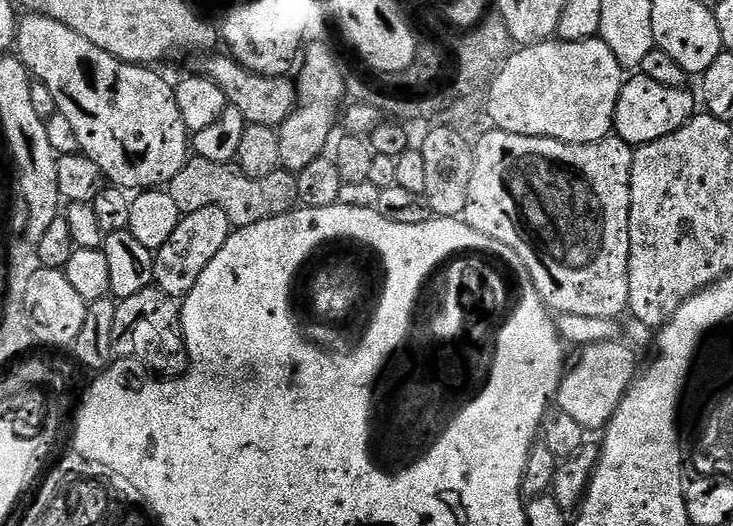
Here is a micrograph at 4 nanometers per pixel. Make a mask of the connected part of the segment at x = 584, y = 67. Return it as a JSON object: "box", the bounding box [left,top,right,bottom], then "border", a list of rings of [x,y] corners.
{"box":[486,39,626,144],"border":[[[551,39],[541,40],[538,44],[529,44],[521,47],[519,50],[513,51],[500,73],[497,74],[495,80],[492,81],[487,89],[488,106],[486,102],[486,116],[493,120],[495,127],[502,132],[510,134],[522,134],[523,136],[541,136],[542,138],[554,138],[561,140],[567,144],[593,144],[599,140],[604,140],[613,131],[616,122],[616,107],[618,106],[618,98],[620,91],[626,79],[625,69],[620,67],[618,58],[614,58],[614,50],[610,50],[610,46],[606,46],[606,42],[602,39],[583,40],[582,42],[566,42],[565,40]]]}

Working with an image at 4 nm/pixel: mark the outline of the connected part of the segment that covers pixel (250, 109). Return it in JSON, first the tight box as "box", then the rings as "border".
{"box":[203,55,298,129],"border":[[[209,55],[205,59],[209,60],[205,62],[203,71],[208,79],[213,80],[219,86],[222,94],[226,94],[228,107],[238,110],[238,114],[242,114],[246,123],[279,129],[293,119],[298,101],[296,86],[291,79],[254,75],[241,67],[236,60],[232,59],[231,55],[216,55]]]}

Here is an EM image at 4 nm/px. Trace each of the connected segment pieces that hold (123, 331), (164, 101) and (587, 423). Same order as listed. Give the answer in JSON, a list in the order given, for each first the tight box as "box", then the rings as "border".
[{"box":[114,286,190,378],"border":[[[149,286],[130,294],[130,298],[116,304],[114,314],[114,353],[122,360],[137,360],[139,364],[151,370],[160,378],[179,378],[190,367],[190,345],[184,340],[184,327],[180,310],[182,304],[175,296],[167,296],[163,290]]]},{"box":[14,14,190,194],"border":[[[24,14],[19,17],[16,25],[14,52],[18,59],[24,63],[25,68],[28,69],[28,75],[32,77],[33,81],[39,82],[42,86],[46,86],[46,90],[50,90],[50,94],[54,97],[54,102],[56,103],[57,113],[62,118],[67,118],[70,121],[70,127],[74,129],[74,134],[78,137],[80,152],[85,156],[89,156],[98,165],[98,170],[102,170],[105,181],[111,187],[122,188],[132,194],[143,192],[149,188],[163,189],[182,170],[182,166],[190,158],[190,133],[187,126],[182,122],[182,114],[178,114],[176,89],[171,83],[168,85],[156,73],[156,70],[138,64],[124,64],[118,58],[106,54],[106,50],[94,46],[94,42],[90,42],[90,38],[82,38],[82,34],[70,30],[57,20],[51,20],[45,16],[37,16],[35,14]]]},{"box":[554,339,637,430],"border":[[[623,339],[604,341],[585,347],[579,354],[576,369],[565,371],[554,401],[559,411],[570,414],[585,430],[603,430],[612,421],[613,414],[624,401],[624,395],[632,387],[637,375],[637,353]]]}]

